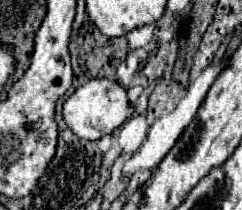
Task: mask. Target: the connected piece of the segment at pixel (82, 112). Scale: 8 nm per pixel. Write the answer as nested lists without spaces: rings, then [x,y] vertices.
[[[107,78],[101,80],[89,80],[87,84],[79,86],[69,100],[63,104],[63,120],[71,128],[71,132],[83,140],[99,140],[105,134],[111,134],[115,128],[119,128],[129,116],[133,114],[133,108],[127,100],[127,92],[117,82],[111,82]]]

